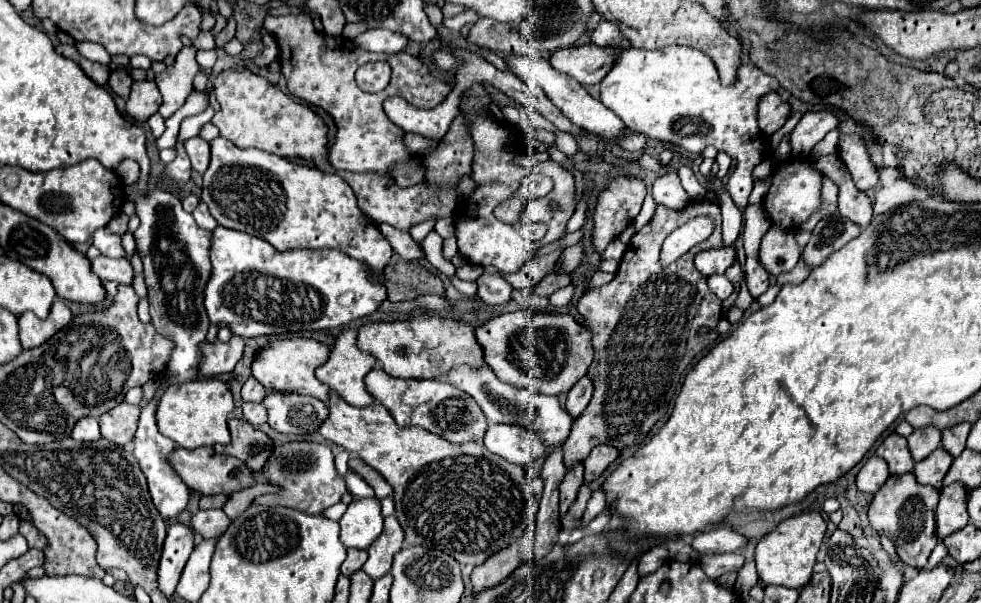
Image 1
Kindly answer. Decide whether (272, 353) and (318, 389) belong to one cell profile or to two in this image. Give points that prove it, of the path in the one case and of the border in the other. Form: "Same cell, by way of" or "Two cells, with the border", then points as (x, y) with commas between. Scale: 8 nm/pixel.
Same cell, by way of (309, 379)

